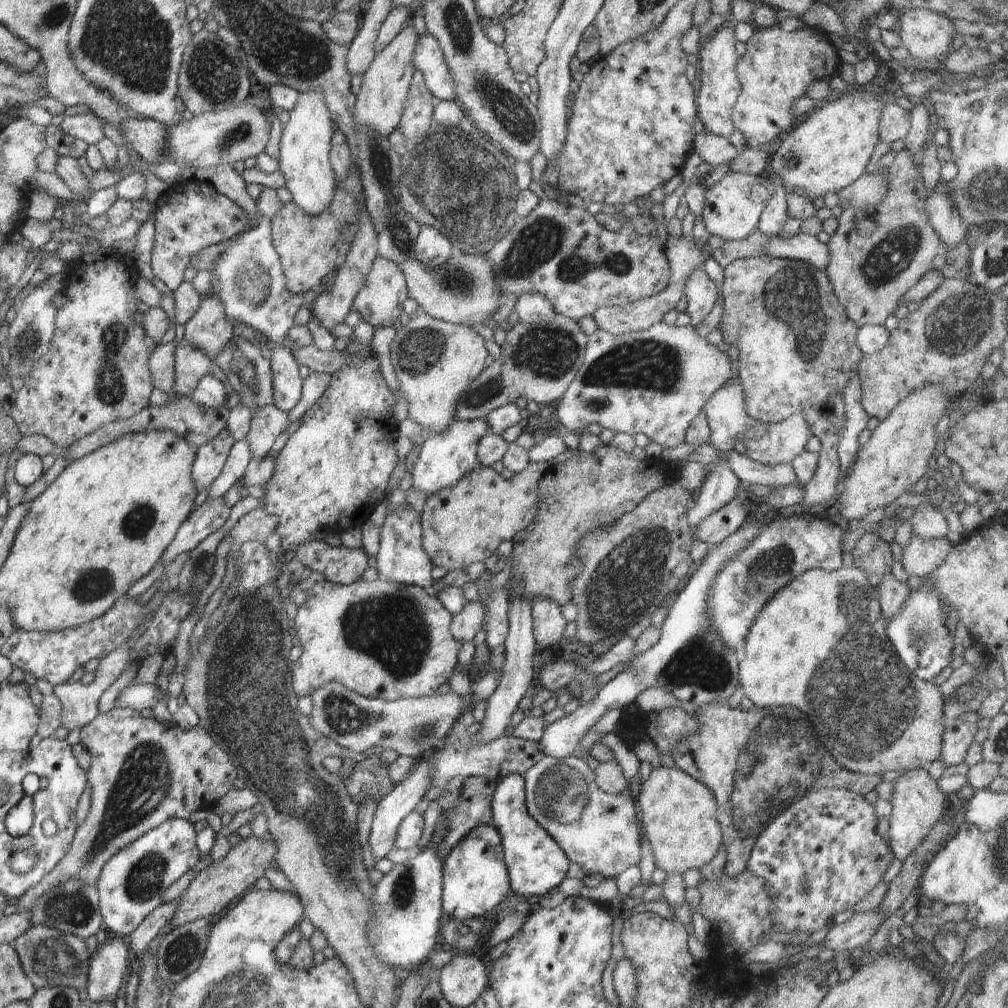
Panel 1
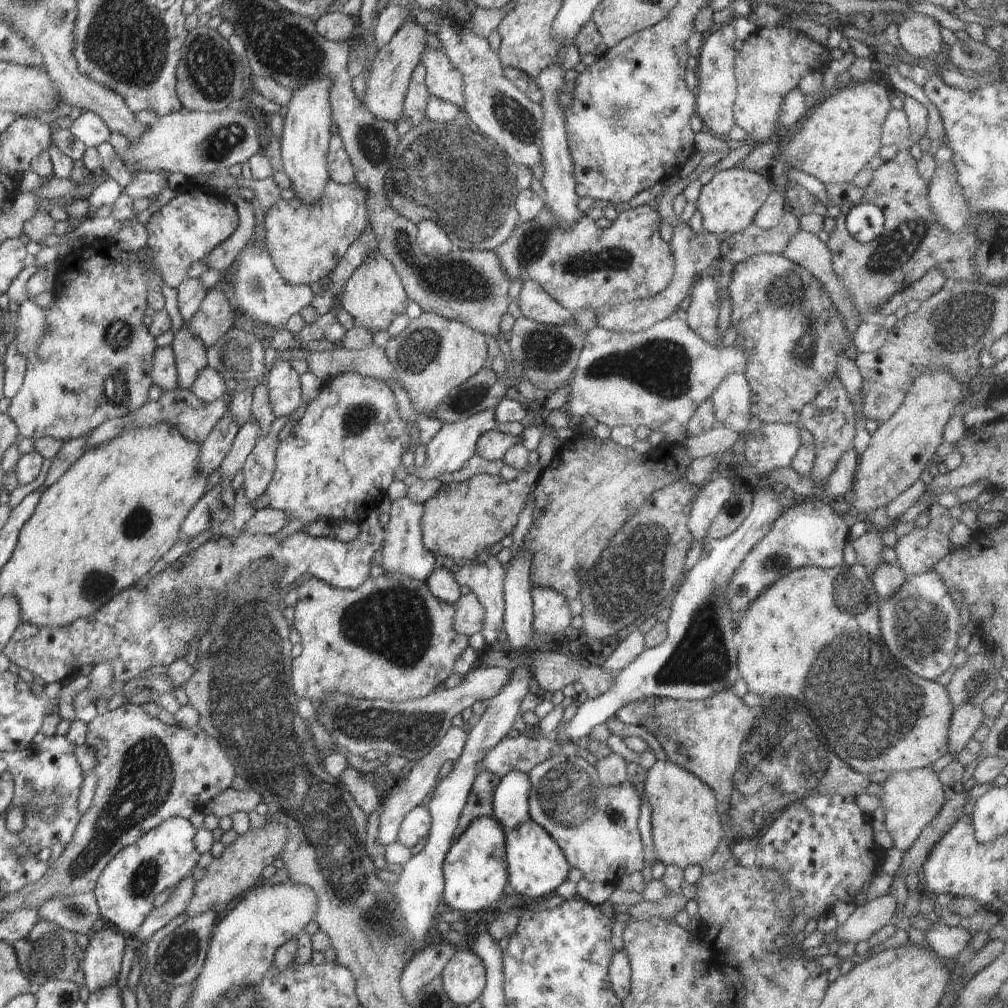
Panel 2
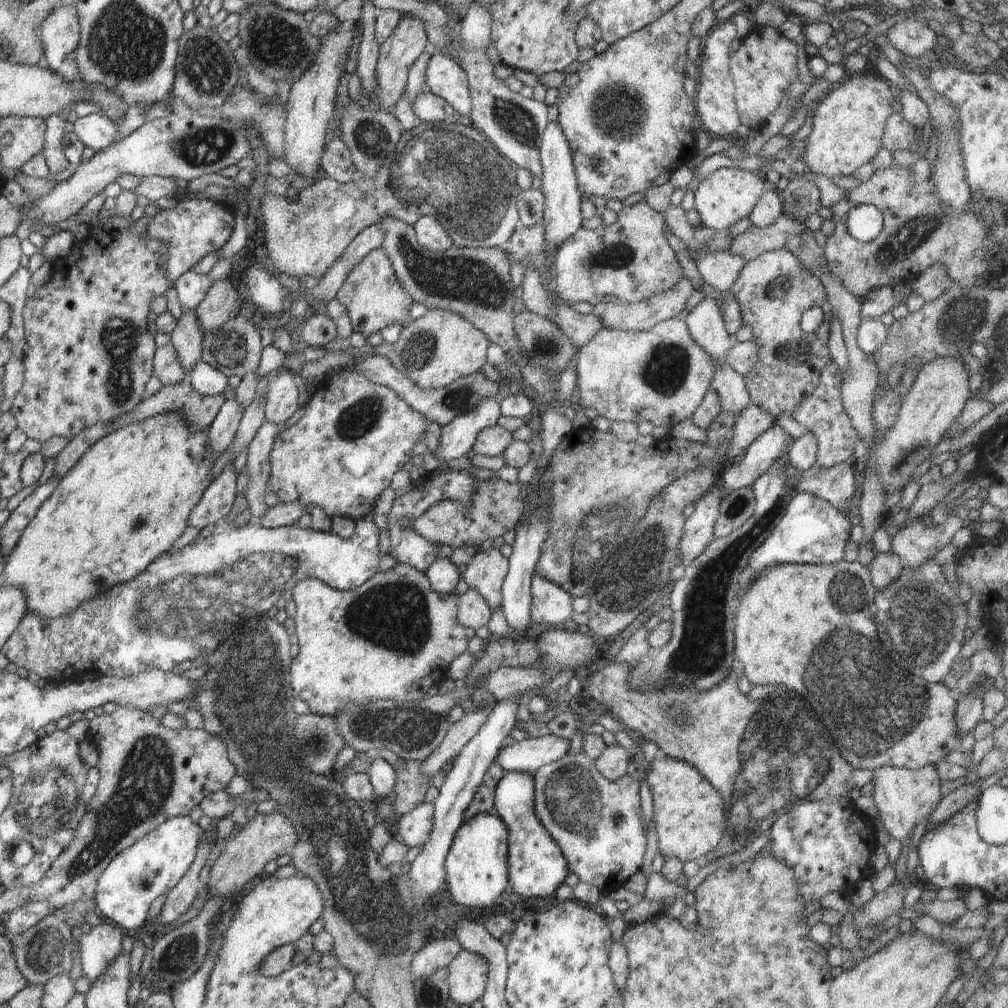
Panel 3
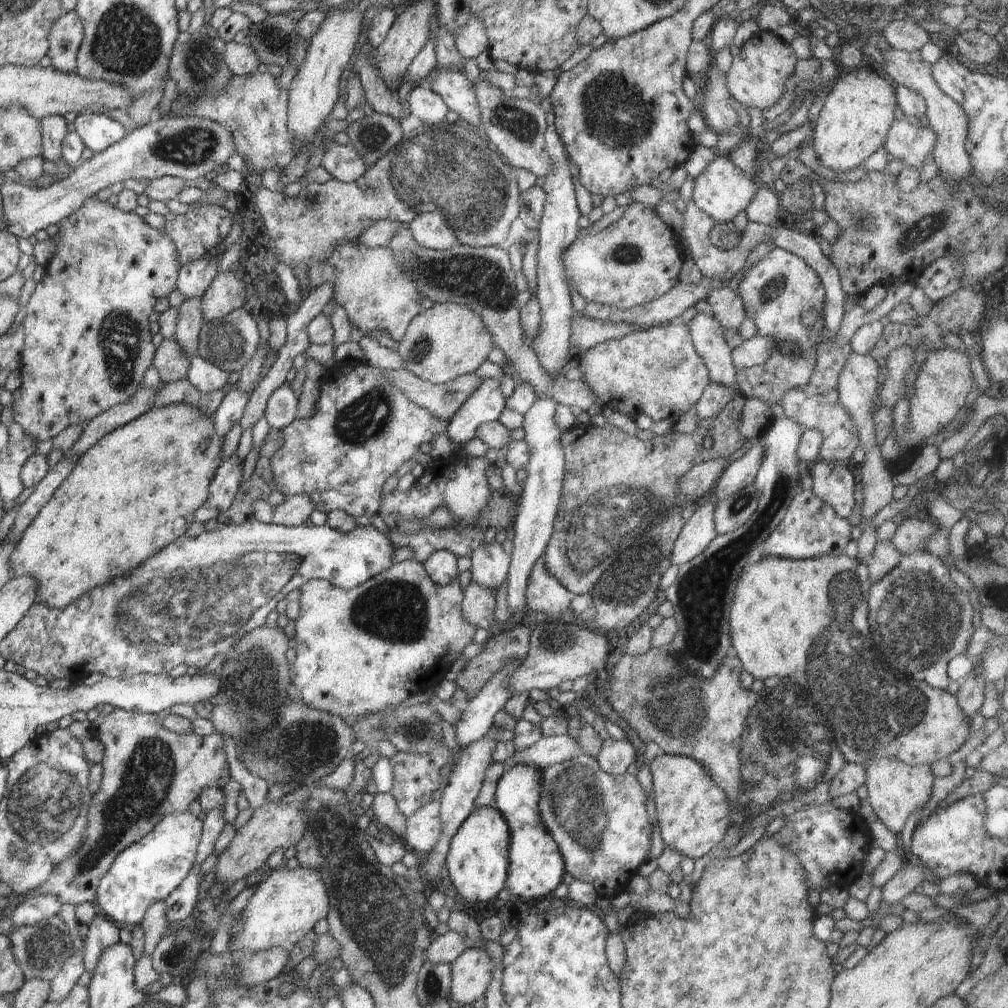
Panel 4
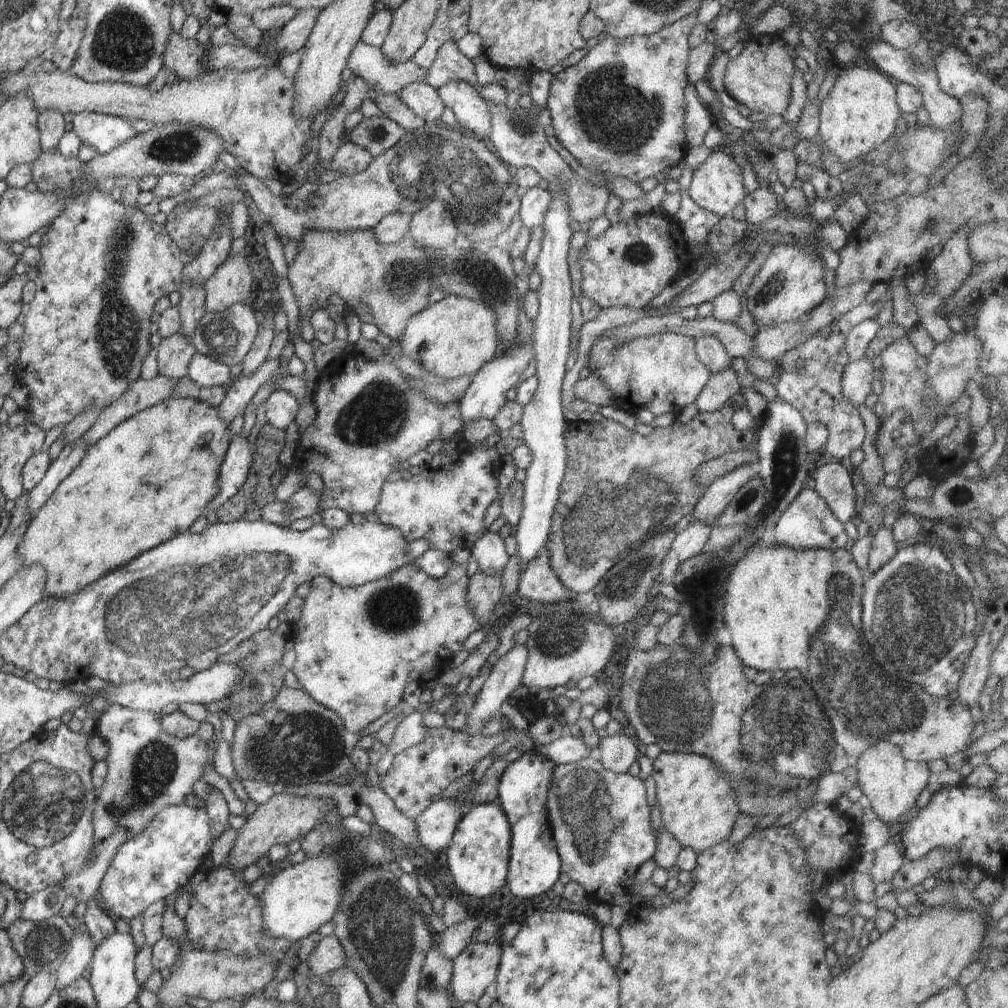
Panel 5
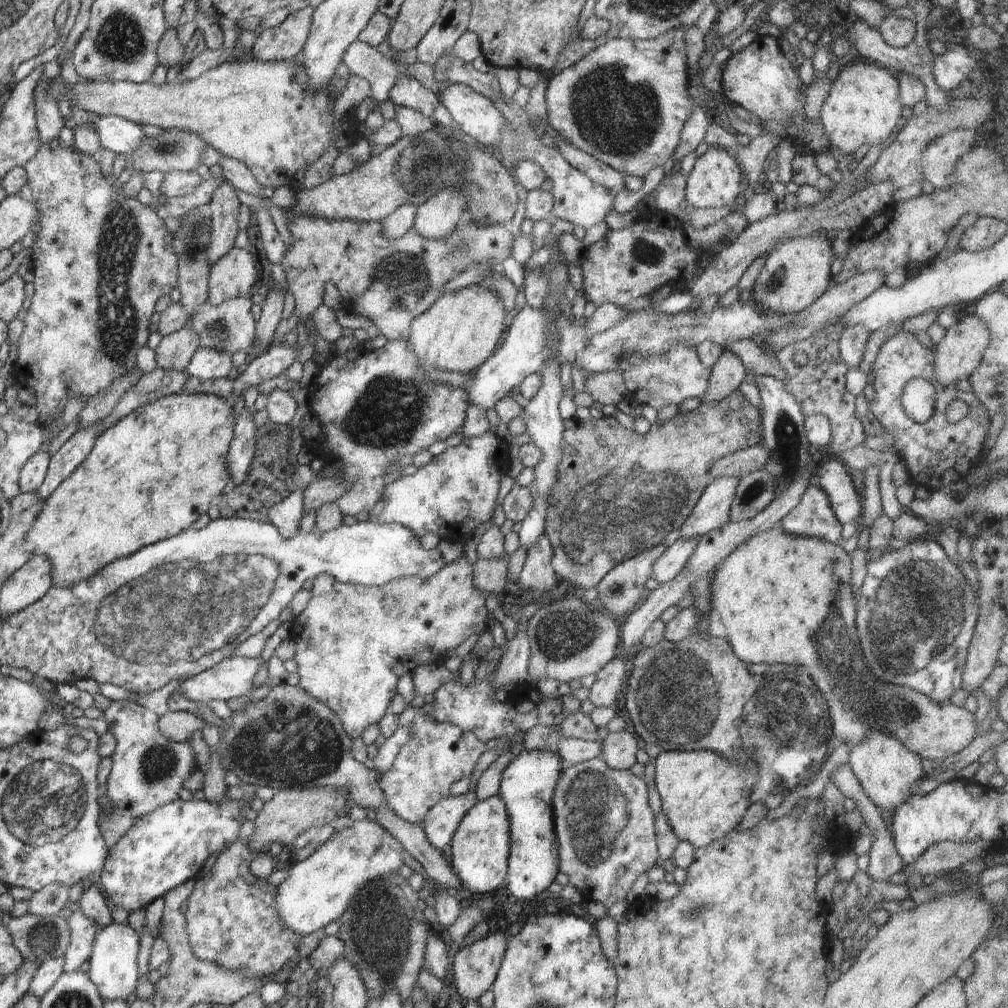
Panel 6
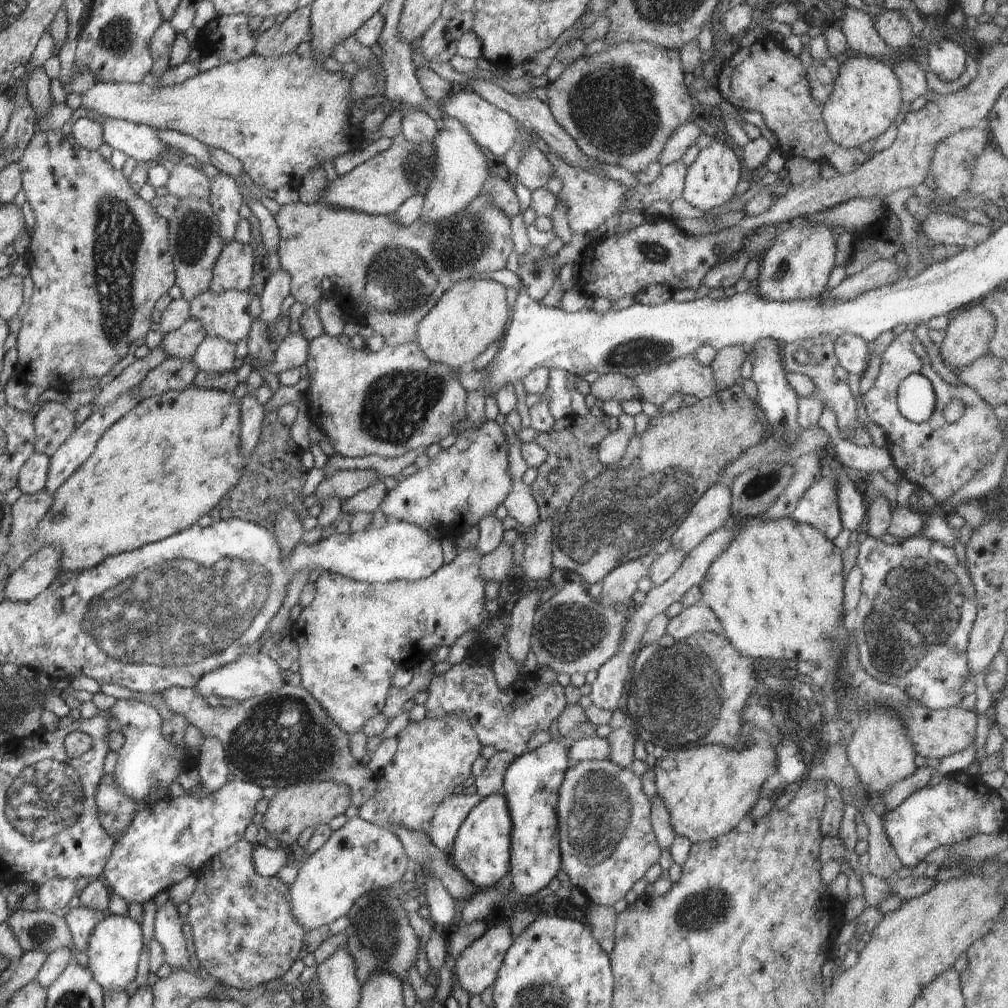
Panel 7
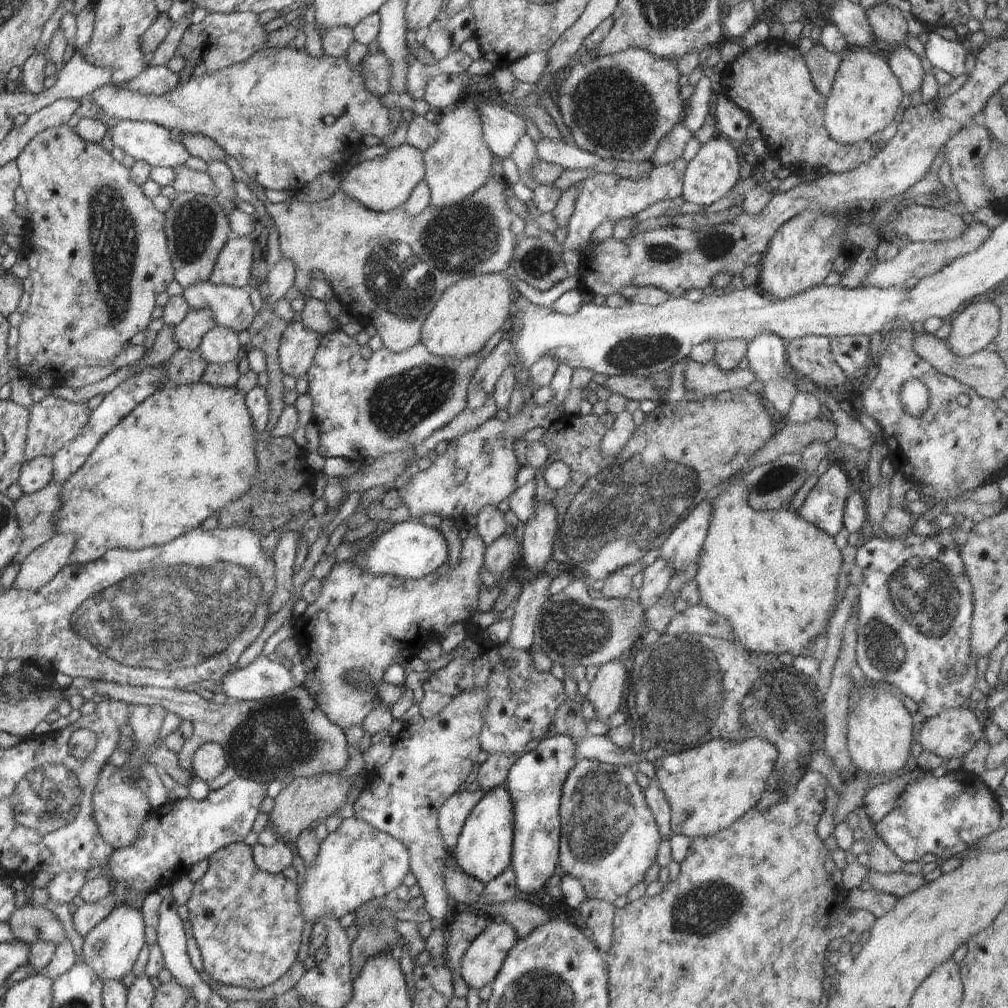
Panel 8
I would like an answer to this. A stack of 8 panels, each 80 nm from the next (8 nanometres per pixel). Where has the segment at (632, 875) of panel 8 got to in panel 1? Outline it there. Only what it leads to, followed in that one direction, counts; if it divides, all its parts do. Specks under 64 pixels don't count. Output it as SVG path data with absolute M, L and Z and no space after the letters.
M585 757L542 758L524 774L525 804L531 818L546 830L547 834L562 848L569 862L582 866L586 873L600 872L604 879L614 879L626 868L641 861L641 835L638 823L638 807L627 790L622 794L606 794L596 786L594 771Z

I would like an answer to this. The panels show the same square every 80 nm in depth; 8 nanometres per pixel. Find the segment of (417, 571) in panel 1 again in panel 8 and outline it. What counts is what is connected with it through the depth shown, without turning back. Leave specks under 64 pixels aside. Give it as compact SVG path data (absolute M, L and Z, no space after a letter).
M528 395L524 408L506 422L492 417L477 429L450 440L446 452L438 455L430 468L417 472L398 490L402 506L408 508L414 521L420 521L427 514L436 514L442 520L462 521L458 518L477 516L482 508L499 505L518 487L516 475L519 464L514 454L515 441L524 439L526 431L532 428L549 428L564 414L563 410L554 406L554 402L538 406Z

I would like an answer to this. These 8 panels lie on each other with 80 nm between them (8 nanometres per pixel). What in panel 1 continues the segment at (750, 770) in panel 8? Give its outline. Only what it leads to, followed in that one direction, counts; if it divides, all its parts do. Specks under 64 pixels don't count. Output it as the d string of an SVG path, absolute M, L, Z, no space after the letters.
M662 765L654 768L650 778L642 783L636 806L638 823L650 842L654 865L666 874L683 875L688 870L704 868L723 844L714 796L706 786L679 769Z

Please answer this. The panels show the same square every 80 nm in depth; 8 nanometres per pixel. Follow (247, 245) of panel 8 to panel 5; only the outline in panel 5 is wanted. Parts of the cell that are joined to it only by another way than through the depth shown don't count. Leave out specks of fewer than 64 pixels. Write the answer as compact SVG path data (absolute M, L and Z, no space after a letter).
M242 255L229 256L214 274L205 280L205 310L224 312L233 304L243 302L255 288L256 280L248 265L248 258Z

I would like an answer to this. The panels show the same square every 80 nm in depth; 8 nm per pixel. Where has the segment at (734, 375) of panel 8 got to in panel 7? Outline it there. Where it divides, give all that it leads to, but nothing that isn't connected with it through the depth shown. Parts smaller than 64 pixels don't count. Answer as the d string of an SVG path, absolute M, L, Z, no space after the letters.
M695 353L681 358L674 358L672 362L666 362L666 364L654 368L650 372L648 370L640 372L640 374L632 376L630 380L640 390L640 394L642 394L641 401L646 400L646 402L658 406L658 409L676 393L681 393L683 396L695 396L700 400L706 399L716 393L716 380L714 380L712 368L709 365L698 363Z

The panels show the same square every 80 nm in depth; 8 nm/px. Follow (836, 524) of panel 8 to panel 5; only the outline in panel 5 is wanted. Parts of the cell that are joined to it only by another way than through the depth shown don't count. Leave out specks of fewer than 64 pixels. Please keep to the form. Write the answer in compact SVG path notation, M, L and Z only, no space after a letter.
M812 484L804 485L790 506L780 515L776 523L773 542L793 549L844 549L849 536L843 522L834 516L826 501L818 494Z

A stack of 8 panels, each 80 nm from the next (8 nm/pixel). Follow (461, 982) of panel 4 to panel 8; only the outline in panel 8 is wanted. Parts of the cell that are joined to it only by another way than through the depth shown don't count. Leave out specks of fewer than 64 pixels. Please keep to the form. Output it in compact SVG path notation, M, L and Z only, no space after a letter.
M489 921L487 928L466 950L460 974L467 986L480 991L498 977L506 954L518 943L514 928L506 922Z

